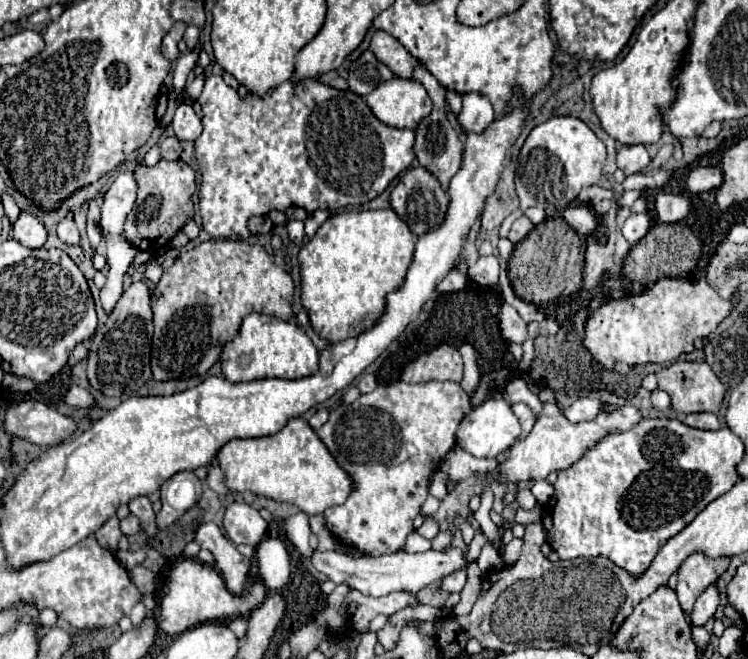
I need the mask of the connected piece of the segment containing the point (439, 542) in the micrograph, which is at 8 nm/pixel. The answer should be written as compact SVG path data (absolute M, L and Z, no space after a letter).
M440 531L434 539L432 539L432 547L436 549L436 551L442 551L442 549L446 549L446 547L450 547L452 545L452 531Z

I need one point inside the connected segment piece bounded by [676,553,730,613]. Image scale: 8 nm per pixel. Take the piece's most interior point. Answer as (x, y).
(697, 573)

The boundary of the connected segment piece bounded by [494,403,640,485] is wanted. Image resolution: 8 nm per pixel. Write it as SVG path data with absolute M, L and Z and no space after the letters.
M544 403L542 405L542 413L540 413L534 429L530 431L530 435L520 439L520 441L516 441L506 451L506 457L494 469L496 481L504 483L504 485L510 485L510 483L518 485L518 483L526 483L526 481L546 479L552 471L568 469L574 461L578 461L582 457L582 453L590 445L594 445L598 439L602 439L608 431L626 431L634 423L640 421L640 413L634 407L612 407L610 405L610 409L612 409L612 413L600 415L594 421L572 425L572 423L568 423L564 419L562 411L554 403Z

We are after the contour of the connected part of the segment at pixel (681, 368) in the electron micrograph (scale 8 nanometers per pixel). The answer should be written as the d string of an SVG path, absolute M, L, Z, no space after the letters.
M678 361L678 363L672 363L664 369L660 369L656 373L656 377L658 377L658 387L672 397L672 407L680 413L700 413L700 411L718 413L722 407L726 387L720 383L720 379L716 377L716 373L712 371L712 367L708 363Z

